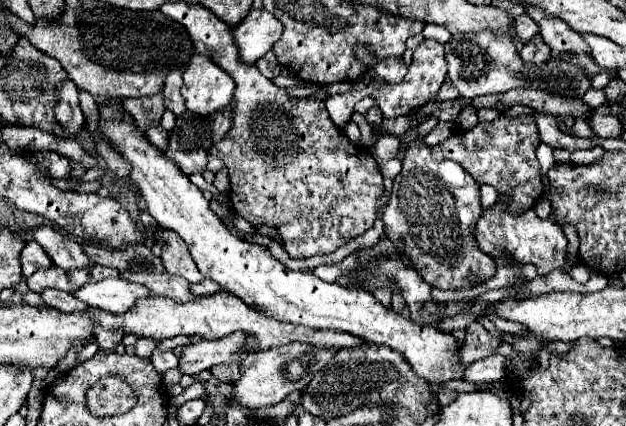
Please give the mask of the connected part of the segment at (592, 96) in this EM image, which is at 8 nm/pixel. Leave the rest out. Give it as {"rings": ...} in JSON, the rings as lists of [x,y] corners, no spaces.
{"rings":[[[589,90],[587,91],[587,95],[582,97],[582,100],[584,103],[587,103],[589,107],[599,107],[599,105],[607,103],[605,97],[607,97],[607,95],[605,95],[602,90],[595,90],[594,93],[592,93],[592,90]]]}

